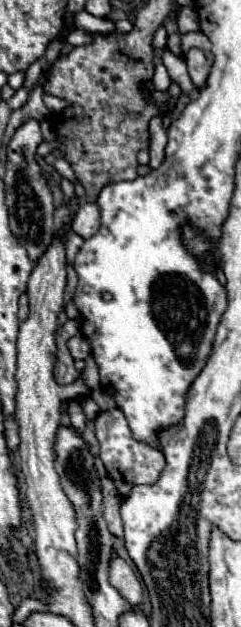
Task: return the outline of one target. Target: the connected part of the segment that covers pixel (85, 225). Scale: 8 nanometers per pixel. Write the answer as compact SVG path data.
M82 204L78 214L76 214L76 220L72 224L72 230L78 232L80 236L84 238L90 238L98 232L98 226L100 226L100 210L96 204Z

